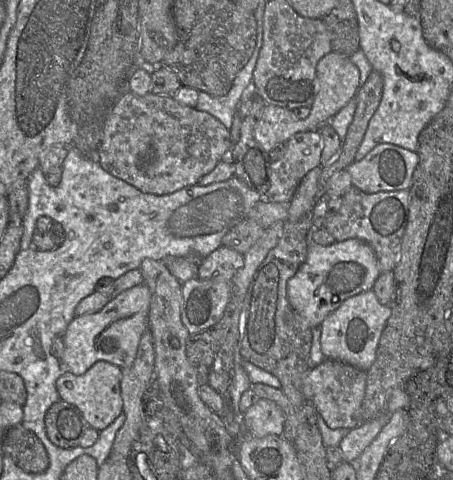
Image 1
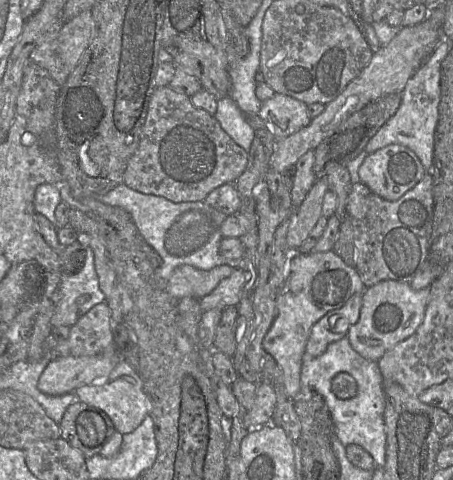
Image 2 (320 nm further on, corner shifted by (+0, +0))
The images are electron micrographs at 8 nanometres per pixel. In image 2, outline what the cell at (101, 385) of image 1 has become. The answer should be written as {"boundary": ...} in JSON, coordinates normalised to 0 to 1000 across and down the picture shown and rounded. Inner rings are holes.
{"boundary":[[[265,750],[232,792],[179,804],[161,819],[172,835],[230,856],[245,873],[254,896],[272,906],[296,898],[329,863],[313,792],[276,750]]]}

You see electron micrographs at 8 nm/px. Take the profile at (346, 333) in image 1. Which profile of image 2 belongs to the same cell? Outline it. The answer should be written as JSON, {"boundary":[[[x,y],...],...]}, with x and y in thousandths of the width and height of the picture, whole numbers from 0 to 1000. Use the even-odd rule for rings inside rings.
{"boundary":[[[848,583],[808,598],[799,610],[792,665],[766,696],[777,725],[799,744],[834,754],[854,731],[907,700],[929,677],[947,615],[949,598],[916,604],[901,588],[872,583]]]}

